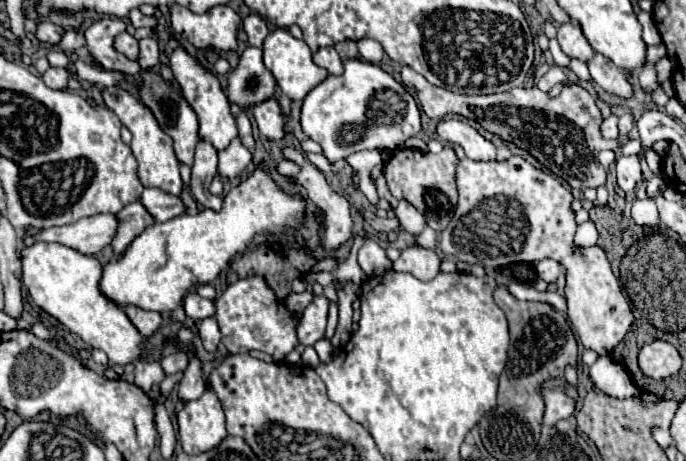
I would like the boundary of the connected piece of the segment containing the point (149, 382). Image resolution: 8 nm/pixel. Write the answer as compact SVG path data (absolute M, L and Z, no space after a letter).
M136 362L136 386L140 386L144 392L150 392L154 384L160 384L164 374L160 368L160 362Z

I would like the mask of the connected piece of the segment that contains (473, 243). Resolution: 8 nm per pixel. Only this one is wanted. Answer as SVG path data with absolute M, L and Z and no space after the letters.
M454 146L460 164L458 164L458 208L448 224L448 228L440 234L438 248L450 258L482 264L484 268L506 266L516 262L534 262L544 258L554 258L566 268L566 300L568 300L568 318L578 332L578 338L584 348L594 350L598 356L610 356L612 348L616 348L624 336L630 332L634 314L630 310L630 300L622 294L622 286L618 278L612 274L612 268L606 260L602 248L576 248L574 246L574 212L570 210L572 192L560 178L546 174L532 164L528 164L520 156L512 156L506 162L474 162L470 160L460 146Z

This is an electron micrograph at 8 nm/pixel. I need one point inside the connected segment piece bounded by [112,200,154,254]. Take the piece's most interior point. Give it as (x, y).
(133, 219)

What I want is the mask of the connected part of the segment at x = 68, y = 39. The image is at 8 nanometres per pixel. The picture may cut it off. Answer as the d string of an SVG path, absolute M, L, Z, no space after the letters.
M66 30L64 36L62 36L62 40L60 40L60 48L64 52L72 52L76 48L82 48L84 44L86 44L84 34L82 32L76 32L76 30Z

